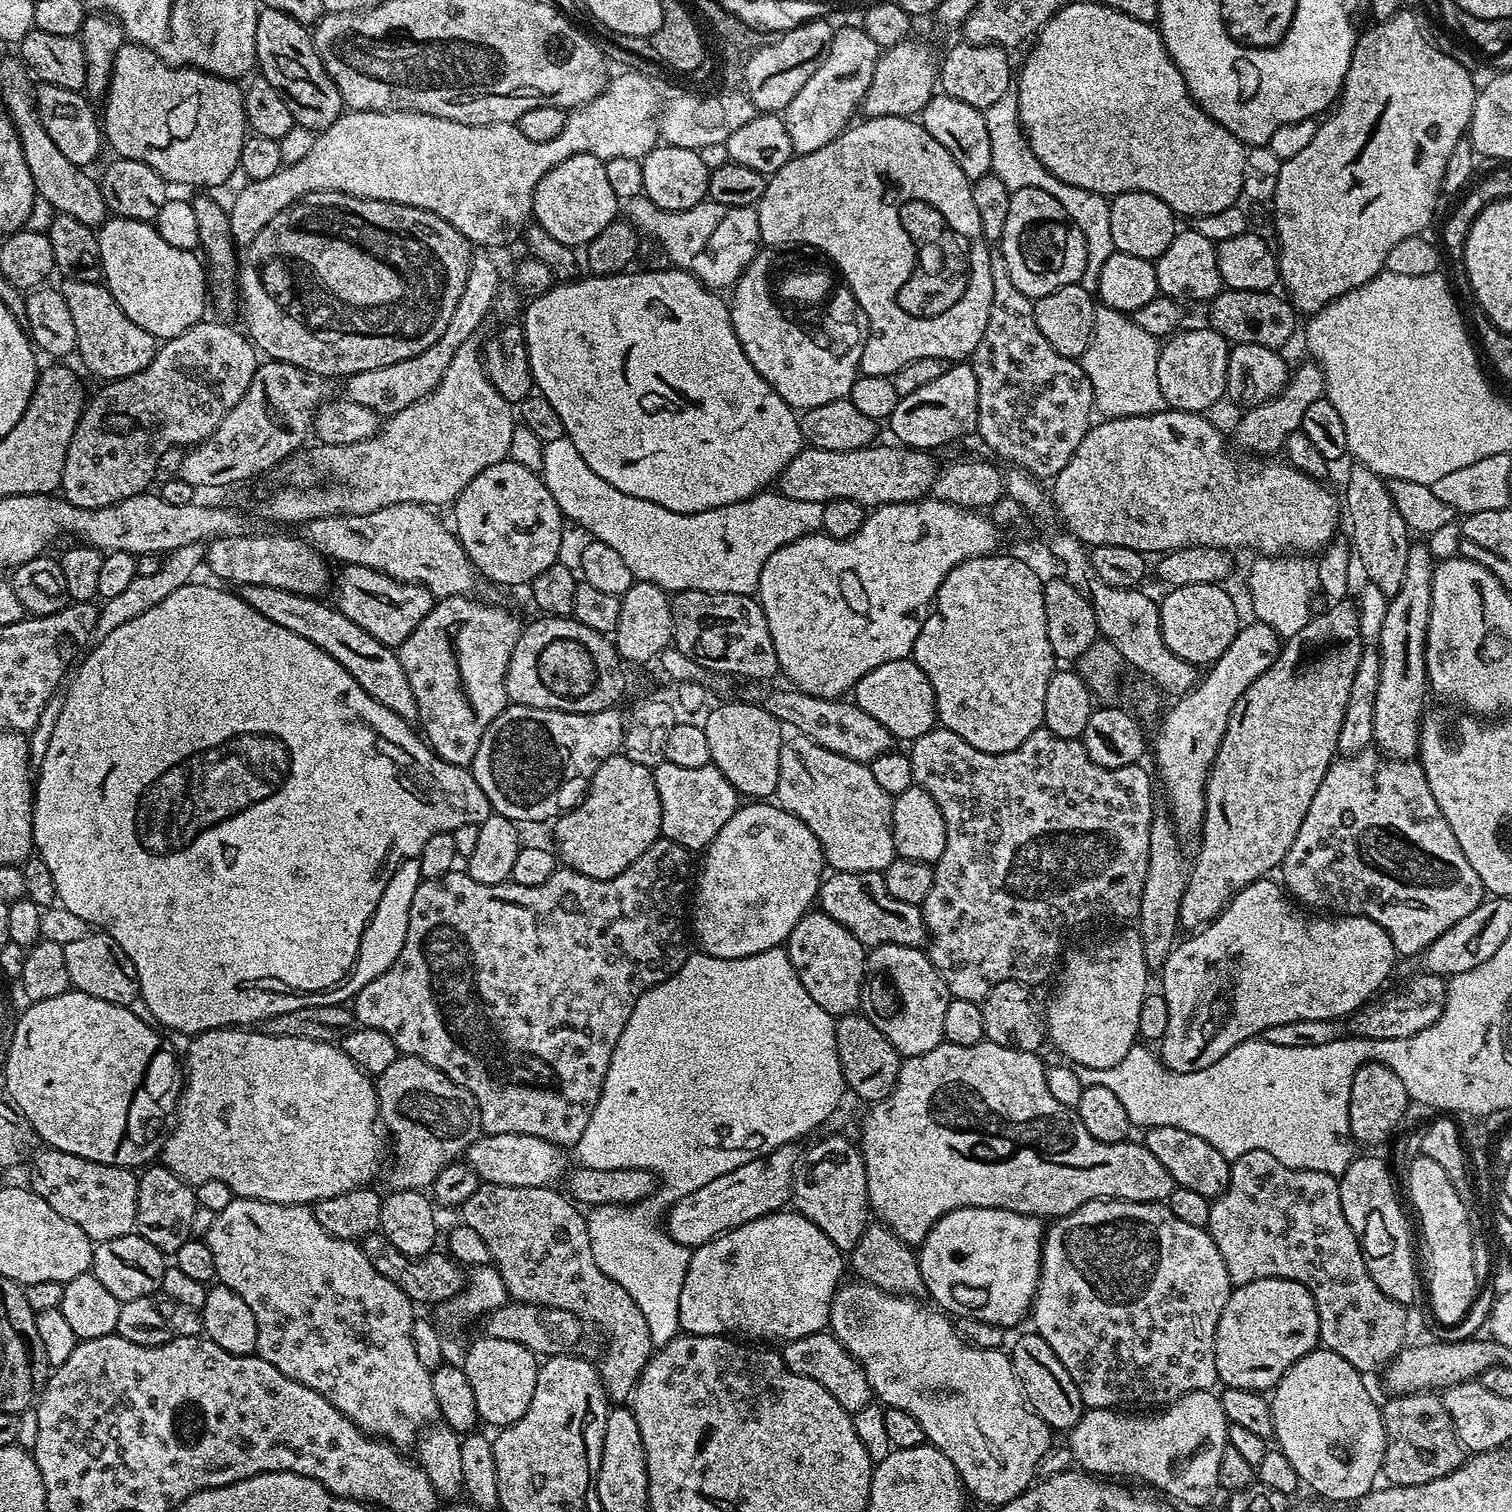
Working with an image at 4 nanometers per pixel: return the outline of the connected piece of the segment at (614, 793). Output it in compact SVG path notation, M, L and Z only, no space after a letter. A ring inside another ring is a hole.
M625 754L606 758L606 762L598 766L598 770L588 781L588 787L576 807L556 817L554 821L556 829L552 836L556 839L554 848L559 859L578 874L586 874L586 878L613 880L635 860L642 858L649 846L661 839L662 806L658 802L658 790L652 774L653 769L638 765Z

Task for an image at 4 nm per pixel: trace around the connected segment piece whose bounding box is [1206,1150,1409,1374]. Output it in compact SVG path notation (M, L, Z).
M1250 1150L1231 1161L1231 1166L1230 1186L1226 1186L1223 1194L1212 1201L1210 1222L1206 1230L1212 1235L1214 1246L1218 1246L1218 1254L1222 1254L1222 1262L1226 1262L1226 1270L1230 1274L1233 1285L1249 1284L1262 1278L1282 1278L1283 1280L1302 1282L1302 1286L1306 1286L1306 1290L1310 1290L1316 1303L1318 1322L1320 1323L1320 1344L1329 1348L1334 1354L1338 1354L1338 1358L1346 1358L1346 1362L1350 1362L1350 1366L1354 1366L1362 1374L1376 1371L1379 1373L1406 1347L1407 1340L1404 1339L1408 1336L1409 1309L1403 1304L1386 1298L1386 1294L1382 1294L1382 1290L1378 1290L1378 1286L1374 1286L1374 1278L1370 1278L1370 1270L1366 1270L1364 1252L1360 1249L1360 1239L1354 1234L1350 1222L1346 1222L1346 1214L1342 1210L1339 1179L1314 1170L1282 1166L1282 1162L1278 1162L1278 1158L1274 1158L1274 1154L1266 1154L1266 1150Z

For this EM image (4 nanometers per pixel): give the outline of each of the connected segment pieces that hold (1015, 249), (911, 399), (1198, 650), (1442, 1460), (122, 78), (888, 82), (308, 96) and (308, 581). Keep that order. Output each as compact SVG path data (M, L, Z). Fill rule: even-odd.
M1023 188L1012 193L1006 230L1002 230L998 250L1004 256L1006 270L1010 270L1010 282L1027 296L1045 296L1084 279L1086 238L1082 230L1074 226L1066 210L1062 210L1062 202L1046 194L1046 190Z
M956 362L946 370L946 374L941 374L934 382L927 386L921 386L914 390L914 394L906 394L900 397L898 406L894 406L892 415L888 417L887 427L892 427L892 432L897 436L905 448L919 448L921 450L937 450L943 444L952 444L955 440L960 440L963 436L973 435L976 432L978 422L978 378L974 374L971 363Z
M1199 584L1165 591L1164 600L1159 601L1162 638L1168 649L1178 654L1178 658L1197 666L1211 666L1223 654L1226 646L1234 642L1234 638L1240 633L1242 619L1240 620L1240 612L1236 609L1236 604L1226 589L1227 587L1218 584Z
M1427 1391L1396 1394L1382 1408L1384 1417L1384 1467L1382 1476L1389 1485L1418 1486L1434 1482L1460 1467L1466 1449L1454 1430L1454 1422L1439 1395Z
M125 42L112 63L108 90L103 97L102 136L121 160L146 162L169 185L193 184L196 190L212 190L237 175L246 139L244 93L235 80L227 80L196 68L175 68L162 62L146 46Z
M909 38L881 51L874 66L874 78L870 78L870 90L866 90L862 112L870 116L919 117L938 88L938 52L924 40Z
M261 7L256 27L256 62L259 75L264 76L266 82L282 94L282 102L290 106L293 121L311 132L323 132L345 111L344 100L312 45L311 31L294 18L282 14L282 10Z
M280 530L284 532L260 532L255 534L249 534L247 536L217 536L215 540L211 541L206 548L206 568L209 568L214 575L220 580L229 580L232 586L239 586L242 584L261 584L262 586L278 586L278 590L290 590L291 592L297 592L300 595L323 597L324 591L329 591L330 588L330 576L328 580L328 567L330 567L329 561L326 559L320 551L317 550L313 544L308 543L307 539L303 535L291 536L291 531Z

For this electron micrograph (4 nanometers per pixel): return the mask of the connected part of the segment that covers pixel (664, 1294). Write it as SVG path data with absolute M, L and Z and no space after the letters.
M781 946L762 950L762 954L750 954L750 958L714 958L707 952L700 950L690 954L686 962L666 982L646 990L638 998L618 1042L614 1046L614 1054L610 1058L610 1066L606 1070L606 1078L602 1086L602 1094L594 1106L594 1114L590 1114L590 1122L586 1122L586 1130L582 1130L582 1138L574 1145L574 1152L580 1155L579 1163L594 1170L626 1170L638 1167L650 1171L658 1181L654 1194L633 1205L606 1204L593 1207L588 1217L587 1229L590 1233L590 1248L593 1251L594 1262L607 1277L613 1278L633 1298L646 1320L650 1329L653 1347L660 1347L672 1341L680 1332L678 1318L678 1299L682 1294L682 1283L689 1269L691 1249L674 1242L658 1226L656 1212L665 1213L669 1206L680 1200L686 1194L694 1194L698 1186L706 1186L706 1182L714 1182L714 1178L722 1178L722 1174L730 1174L730 1170L738 1170L746 1162L756 1160L759 1156L768 1156L787 1144L800 1142L803 1136L811 1137L819 1124L824 1124L836 1112L840 1099L846 1096L846 1085L842 1066L838 1058L836 1045L836 1020L810 994L806 994L806 986L798 982L798 974L788 957L787 947Z

